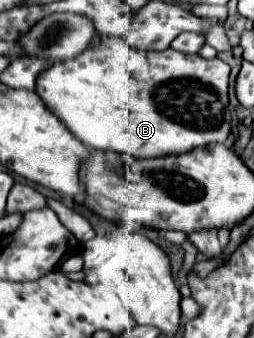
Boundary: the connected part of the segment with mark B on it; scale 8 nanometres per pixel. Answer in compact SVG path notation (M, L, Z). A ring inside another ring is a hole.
M108 37L96 51L84 51L60 67L52 67L52 71L44 71L36 93L44 97L46 107L92 149L126 153L136 159L154 159L184 155L196 147L226 143L230 139L232 115L228 109L228 75L230 67L218 57L204 59L174 49L138 51L124 43L122 37Z

